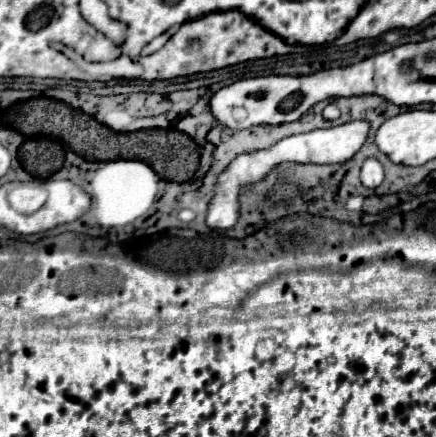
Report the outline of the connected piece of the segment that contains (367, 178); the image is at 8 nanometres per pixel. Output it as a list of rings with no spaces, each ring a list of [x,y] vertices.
[[[367,158],[361,166],[361,182],[367,188],[377,188],[383,182],[383,166],[375,158]]]

